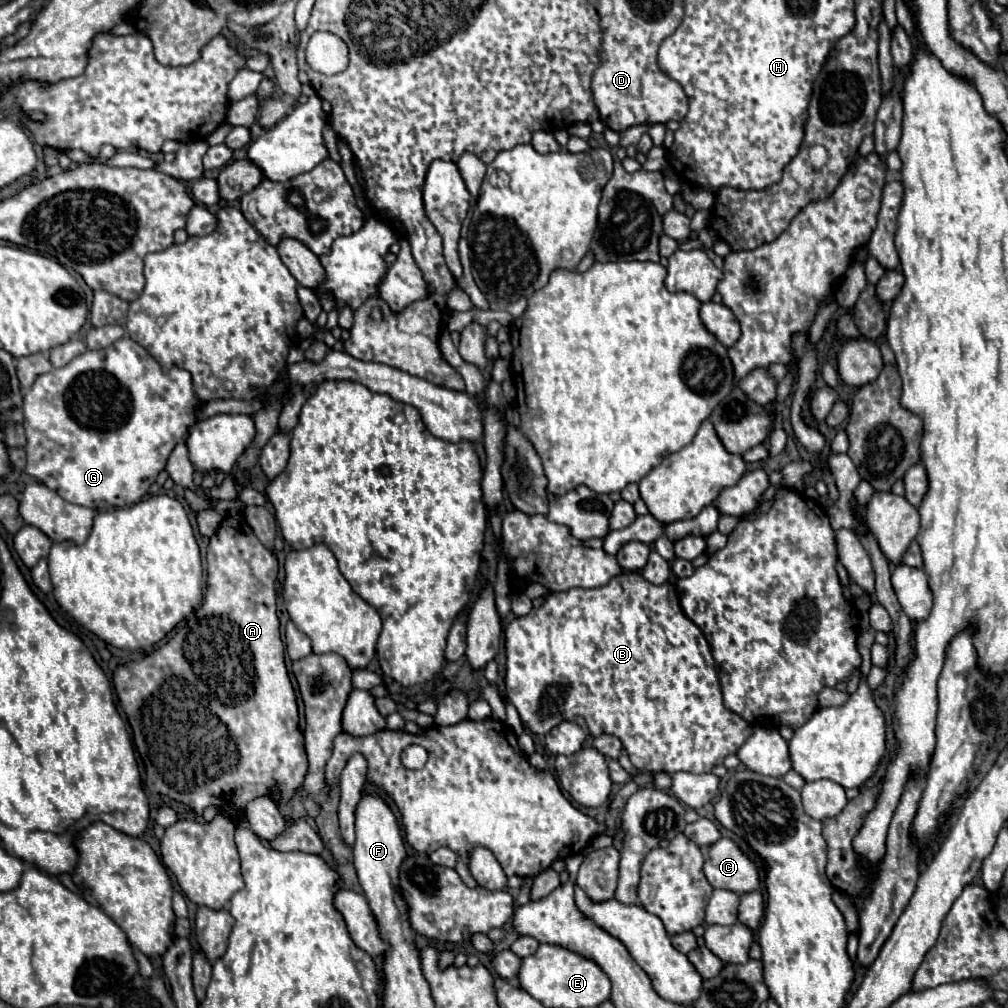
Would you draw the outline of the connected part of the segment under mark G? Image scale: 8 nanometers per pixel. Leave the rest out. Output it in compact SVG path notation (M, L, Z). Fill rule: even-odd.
M123 336L121 340L113 342L111 346L103 348L103 350L87 350L79 358L73 358L67 366L53 368L51 372L41 374L35 380L31 390L25 394L25 402L23 402L23 416L25 416L23 428L25 428L25 436L27 436L27 448L25 448L27 468L25 468L25 472L35 476L39 482L43 482L51 490L55 490L61 498L65 498L73 504L81 504L81 506L87 506L93 510L131 506L131 504L141 500L141 496L147 492L147 488L155 482L157 474L165 468L171 450L187 436L187 430L197 422L199 410L201 410L201 402L193 392L193 380L191 380L191 374L187 370L174 367L169 372L163 372L161 366L157 364L157 360L151 358L151 354L147 354L147 350L143 346L139 346L135 340Z

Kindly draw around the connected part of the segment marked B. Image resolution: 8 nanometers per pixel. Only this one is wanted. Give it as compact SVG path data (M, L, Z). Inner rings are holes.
M623 572L601 588L553 592L541 608L507 624L505 650L505 694L533 734L545 736L563 718L583 716L593 736L617 736L641 772L711 772L753 734L747 720L723 706L711 648L699 626L683 614L677 590L669 582L651 586L639 572Z

